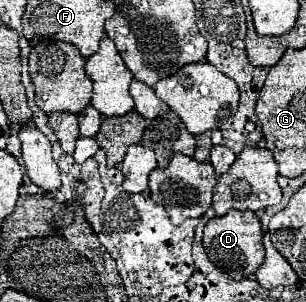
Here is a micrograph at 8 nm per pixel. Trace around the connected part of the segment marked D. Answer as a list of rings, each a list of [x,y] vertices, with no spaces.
[[[230,210],[222,218],[212,218],[204,226],[204,238],[202,244],[206,248],[208,258],[222,270],[226,272],[232,280],[242,280],[250,278],[256,268],[264,262],[264,244],[262,244],[262,226],[260,220],[254,216],[254,212],[246,210]]]

